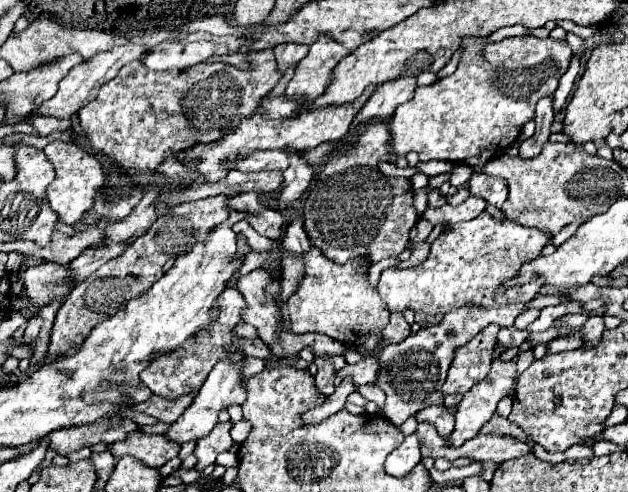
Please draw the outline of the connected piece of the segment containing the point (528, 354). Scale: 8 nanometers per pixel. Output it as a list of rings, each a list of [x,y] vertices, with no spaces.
[[[530,349],[528,351],[522,352],[519,355],[518,361],[517,361],[517,376],[516,376],[516,383],[515,383],[515,388],[514,391],[516,389],[516,385],[517,385],[517,380],[519,377],[519,375],[526,370],[526,368],[528,368],[530,366],[530,364],[532,364],[532,362],[534,361],[534,354],[532,352],[533,350]]]

